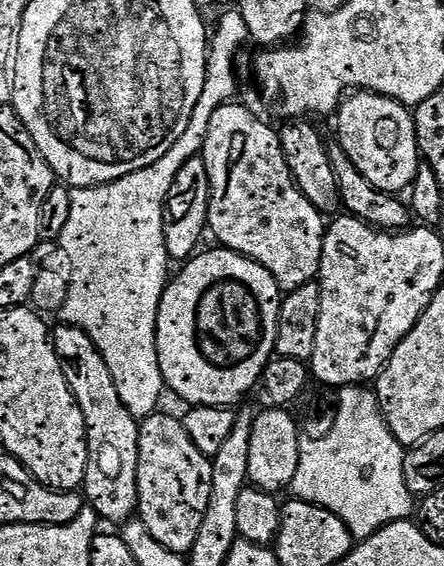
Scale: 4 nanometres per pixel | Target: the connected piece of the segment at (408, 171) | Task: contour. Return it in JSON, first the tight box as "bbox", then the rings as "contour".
{"bbox":[339,91,423,195],"contour":[[[357,91],[344,102],[340,110],[341,141],[339,147],[355,163],[357,170],[379,191],[401,195],[413,185],[417,171],[423,165],[417,146],[417,128],[413,113],[400,101]]]}

